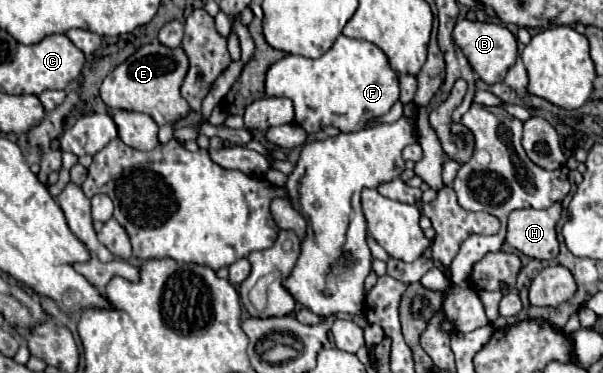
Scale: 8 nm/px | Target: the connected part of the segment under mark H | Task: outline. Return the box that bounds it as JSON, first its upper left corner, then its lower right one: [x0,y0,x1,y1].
[506,202,562,260]

